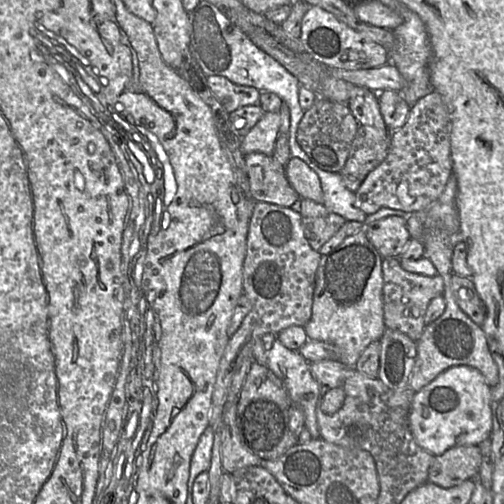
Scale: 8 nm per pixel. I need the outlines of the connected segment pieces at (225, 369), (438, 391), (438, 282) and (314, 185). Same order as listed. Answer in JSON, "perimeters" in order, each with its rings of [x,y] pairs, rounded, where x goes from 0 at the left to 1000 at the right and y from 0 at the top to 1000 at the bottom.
{"perimeters":[[[[532,401],[504,403],[492,450],[488,504],[482,520],[482,581],[496,595],[496,617],[472,655],[452,673],[437,716],[417,815],[417,845],[423,851],[435,851],[440,839],[458,754],[472,726],[474,706],[482,690],[502,687],[506,673],[530,661],[550,665],[560,655],[581,645],[603,649],[617,631],[627,538],[635,512],[637,504],[633,498],[621,496],[605,470],[593,421],[583,419],[577,411],[562,411]]],[[[897,726],[823,778],[812,843],[829,883],[861,905],[903,885],[950,883],[976,855],[976,770],[940,728]]],[[[760,512],[760,613],[766,651],[790,655],[827,679],[843,651],[841,629],[851,601],[867,587],[879,585],[881,556],[867,544],[849,550],[802,536],[792,512]]],[[[577,312],[567,325],[567,349],[595,393],[641,403],[641,381],[631,347],[597,315]]]]}

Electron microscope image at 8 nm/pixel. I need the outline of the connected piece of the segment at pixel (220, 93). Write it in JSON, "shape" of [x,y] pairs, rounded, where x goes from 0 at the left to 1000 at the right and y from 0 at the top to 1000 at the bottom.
{"shape":[[[437,149],[413,151],[411,167],[452,224],[484,210],[514,206],[516,181],[504,173],[466,167]]]}

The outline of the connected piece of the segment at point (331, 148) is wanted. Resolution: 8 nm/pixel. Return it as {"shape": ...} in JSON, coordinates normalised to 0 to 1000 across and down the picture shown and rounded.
{"shape":[[[629,190],[623,206],[605,220],[593,242],[587,262],[589,284],[635,335],[669,343],[679,337],[692,312],[710,250],[712,244],[688,206]]]}

